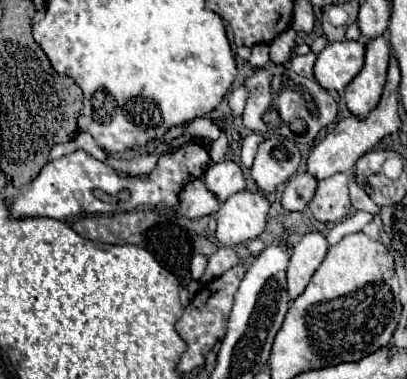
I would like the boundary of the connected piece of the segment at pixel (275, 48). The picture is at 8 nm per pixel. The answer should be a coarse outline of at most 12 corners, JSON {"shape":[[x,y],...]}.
{"shape":[[294,29],[280,33],[270,43],[270,59],[286,63],[294,49]]}

